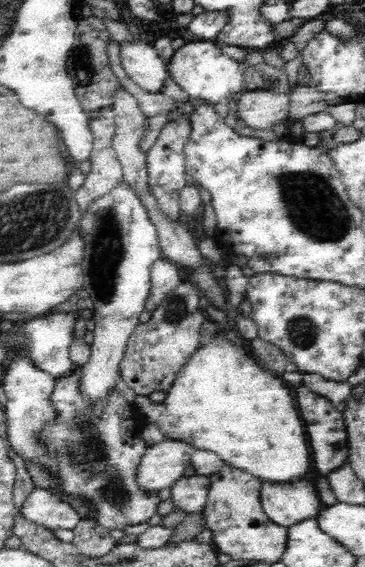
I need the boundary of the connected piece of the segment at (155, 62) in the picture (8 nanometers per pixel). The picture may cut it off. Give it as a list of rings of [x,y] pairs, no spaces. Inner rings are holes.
[[[133,39],[121,46],[121,65],[125,68],[127,75],[141,89],[149,93],[162,91],[165,79],[168,77],[166,64],[154,50],[152,39]]]

